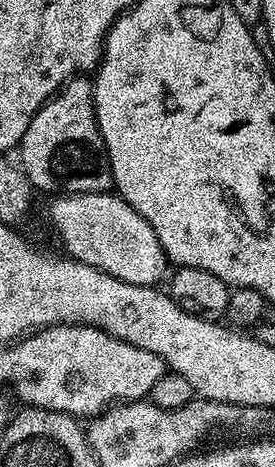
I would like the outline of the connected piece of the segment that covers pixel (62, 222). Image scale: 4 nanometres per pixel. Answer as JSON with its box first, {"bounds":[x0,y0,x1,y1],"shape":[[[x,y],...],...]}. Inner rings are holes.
{"bounds":[49,191,167,287],"shape":[[[104,191],[103,193],[83,193],[82,195],[58,195],[52,200],[53,204],[49,207],[49,223],[53,226],[53,231],[57,234],[57,239],[61,242],[61,247],[66,256],[70,259],[76,259],[83,265],[91,265],[95,269],[99,269],[103,273],[107,273],[111,277],[115,277],[119,281],[127,281],[127,285],[143,285],[144,287],[152,287],[160,284],[161,274],[167,268],[167,260],[165,258],[165,250],[163,245],[159,245],[159,237],[155,237],[155,229],[151,229],[151,225],[139,213],[135,213],[135,209],[131,209],[131,205],[127,205],[127,201],[123,201],[120,195]]]}

